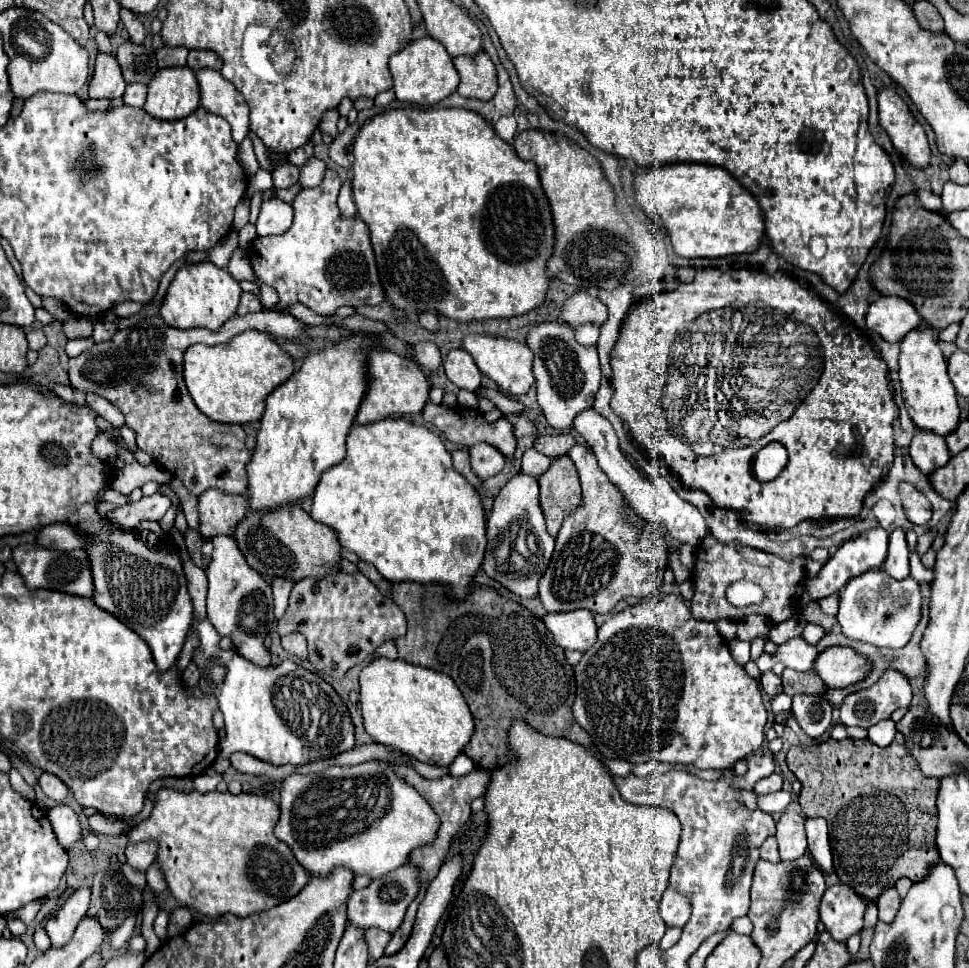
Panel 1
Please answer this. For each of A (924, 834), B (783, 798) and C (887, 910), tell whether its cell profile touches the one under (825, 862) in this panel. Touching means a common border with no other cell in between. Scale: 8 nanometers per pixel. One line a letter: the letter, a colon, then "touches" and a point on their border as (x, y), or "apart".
A: touches (828, 836)
B: apart
C: apart

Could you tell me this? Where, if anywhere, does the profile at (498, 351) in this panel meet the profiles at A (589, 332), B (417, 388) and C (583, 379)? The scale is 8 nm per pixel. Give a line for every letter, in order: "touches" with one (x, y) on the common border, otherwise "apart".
A: apart
B: apart
C: touches (533, 361)

